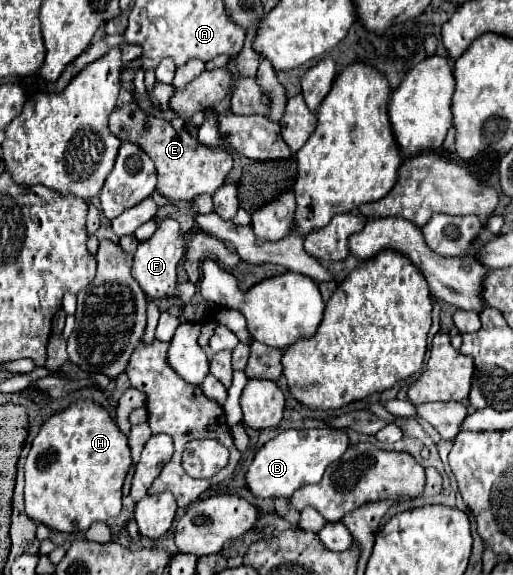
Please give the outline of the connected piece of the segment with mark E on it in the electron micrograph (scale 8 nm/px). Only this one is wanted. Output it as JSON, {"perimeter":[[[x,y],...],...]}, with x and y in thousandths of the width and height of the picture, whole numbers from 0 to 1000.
{"perimeter":[[[251,177],[228,188],[212,202],[212,219],[216,219],[216,230],[232,237],[240,247],[244,243],[259,247],[294,271],[310,303],[310,320],[306,320],[310,337],[345,351],[368,351],[392,337],[419,337],[419,330],[439,317],[454,289],[446,264],[392,254],[388,243],[376,240],[365,226],[341,226],[333,212],[287,202],[283,195],[271,191],[263,177]]]}

